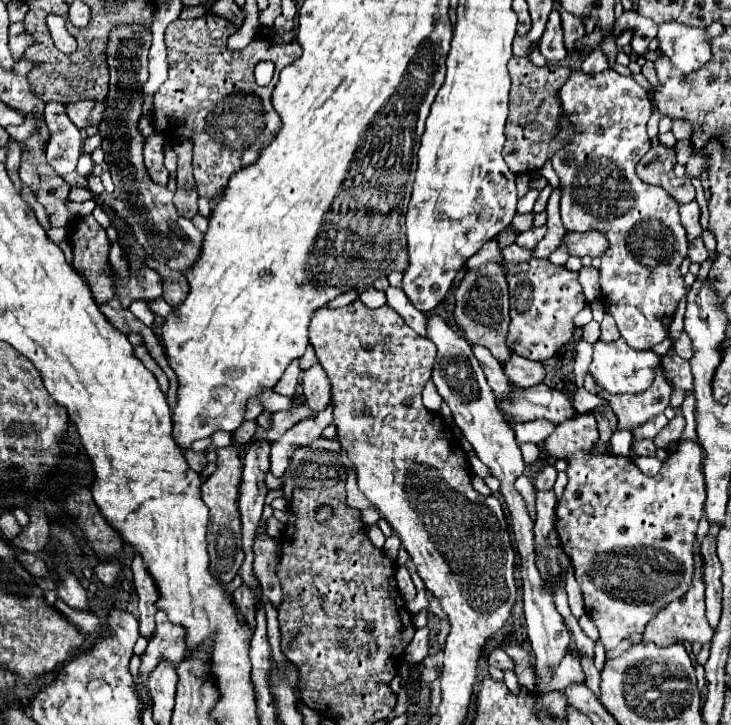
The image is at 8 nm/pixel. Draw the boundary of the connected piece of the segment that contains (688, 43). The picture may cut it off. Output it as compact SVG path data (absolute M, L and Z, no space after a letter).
M668 21L658 27L658 39L660 51L664 51L678 69L684 69L684 73L702 67L710 59L710 37L706 29Z

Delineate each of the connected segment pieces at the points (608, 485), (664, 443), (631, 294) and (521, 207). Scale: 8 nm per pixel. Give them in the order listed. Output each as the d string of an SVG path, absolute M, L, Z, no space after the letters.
M592 413L586 415L578 415L574 419L564 421L562 425L558 425L554 429L554 433L544 441L544 449L548 451L548 455L554 455L558 459L568 459L568 485L562 493L562 499L558 499L556 503L556 525L554 529L558 531L560 543L562 543L562 551L570 557L572 567L574 567L574 577L580 583L582 589L582 597L584 597L584 607L586 613L590 615L590 619L596 623L598 631L600 631L600 641L604 643L604 647L608 651L612 651L624 637L628 637L630 633L642 633L646 623L658 613L662 611L668 603L676 601L678 597L682 597L682 593L686 593L686 589L690 589L692 585L692 571L694 571L694 559L692 559L692 541L696 537L696 529L698 529L698 521L704 515L704 499L706 499L706 487L704 487L704 477L702 477L702 451L694 441L684 441L678 445L678 449L674 451L674 457L670 457L662 469L658 471L658 475L654 477L646 477L636 465L628 465L626 457L606 457L606 455L592 455L591 449L599 440L599 433L595 417Z
M678 415L678 417L674 417L672 421L668 421L668 425L654 437L656 447L660 447L660 449L668 449L670 443L678 441L678 437L682 435L682 429L684 429L684 417Z
M607 69L595 75L574 71L568 77L568 83L562 85L560 99L566 119L574 125L574 135L552 157L552 167L560 177L562 223L566 231L600 231L608 239L608 249L604 251L600 265L600 301L604 303L606 313L614 317L620 337L632 349L646 351L668 335L668 327L662 323L662 317L666 313L674 313L684 295L680 263L686 259L688 249L686 231L678 213L680 205L664 193L664 189L640 181L634 171L640 155L650 149L650 139L646 135L646 123L650 119L648 95L632 75L622 77L614 69Z
M532 189L521 199L518 200L517 203L517 213L519 214L527 214L533 211L534 203L540 194L539 191Z

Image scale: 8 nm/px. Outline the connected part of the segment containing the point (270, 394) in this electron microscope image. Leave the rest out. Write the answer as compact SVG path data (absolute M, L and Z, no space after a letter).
M273 388L266 389L266 391L260 393L258 400L265 410L272 412L289 410L291 406L291 400L286 396L276 393Z

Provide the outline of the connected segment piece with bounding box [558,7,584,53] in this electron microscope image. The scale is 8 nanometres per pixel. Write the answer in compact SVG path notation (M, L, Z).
M558 7L558 13L560 13L560 19L562 19L566 49L568 49L568 53L572 53L572 51L574 51L574 41L584 35L584 25L582 25L582 21L580 21L576 15L568 13L568 11L562 9L562 7Z

